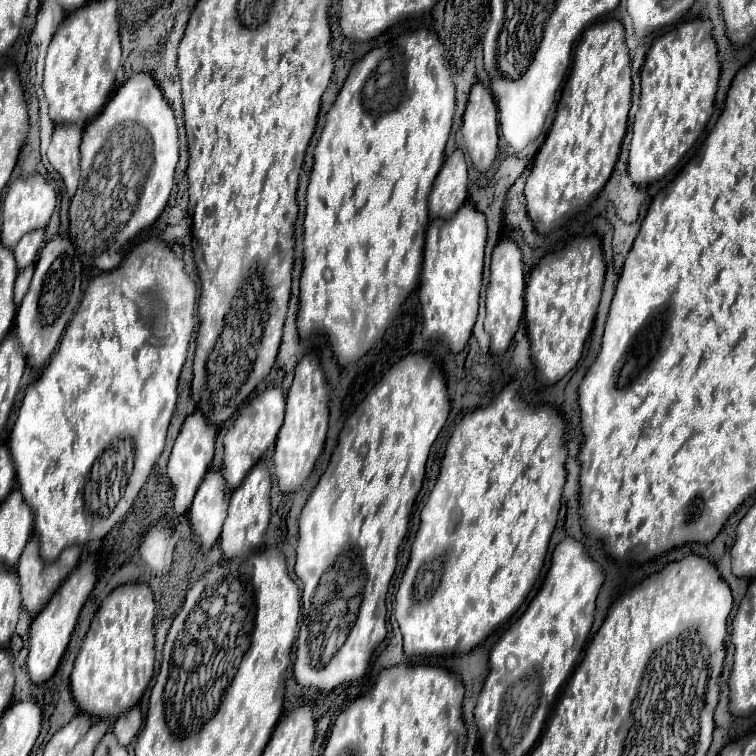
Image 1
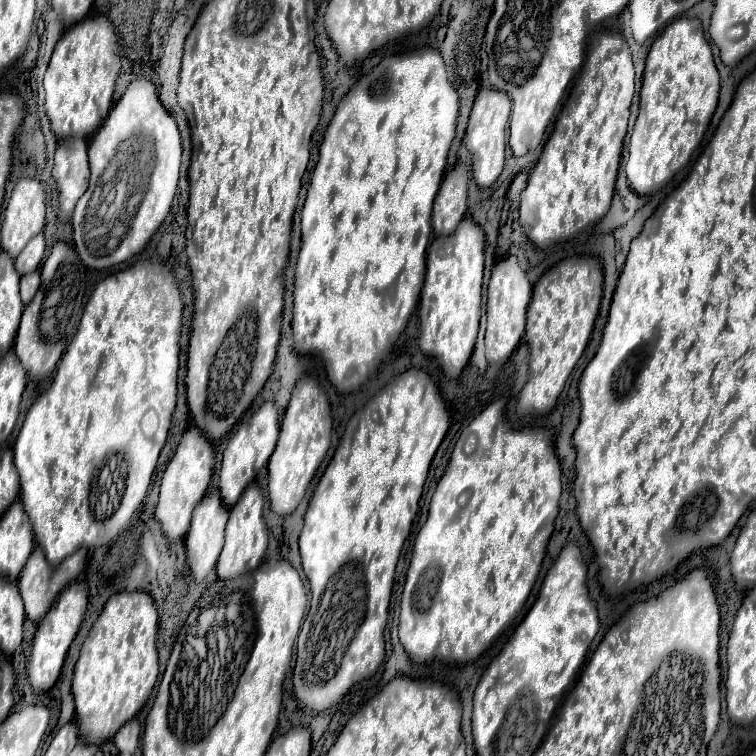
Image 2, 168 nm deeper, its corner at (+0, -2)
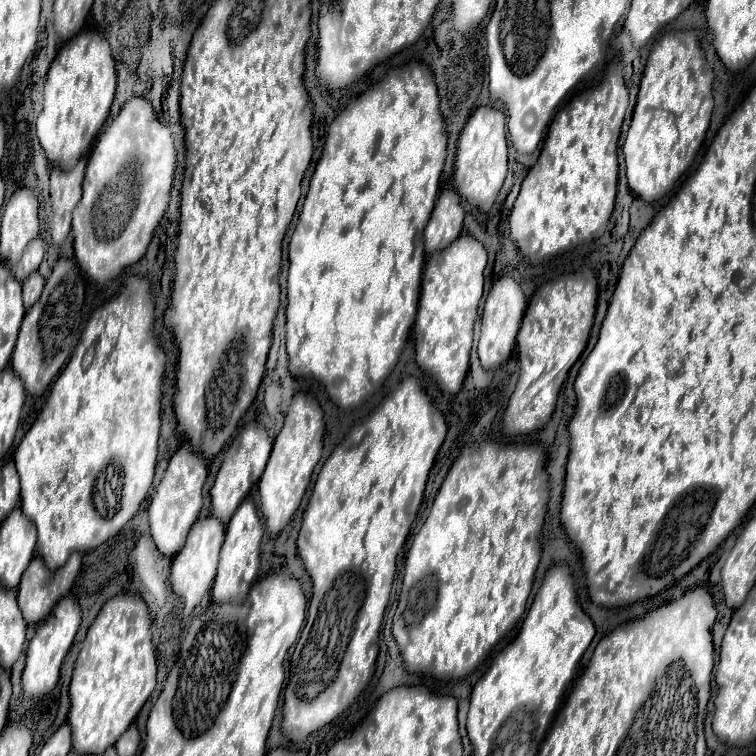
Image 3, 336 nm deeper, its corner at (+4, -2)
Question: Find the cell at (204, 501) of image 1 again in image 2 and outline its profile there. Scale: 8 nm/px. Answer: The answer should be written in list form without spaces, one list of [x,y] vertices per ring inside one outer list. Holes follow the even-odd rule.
[[[209,492],[193,512],[191,528],[185,538],[185,550],[187,566],[199,584],[217,564],[223,548],[227,518],[229,508],[221,502],[217,492]]]

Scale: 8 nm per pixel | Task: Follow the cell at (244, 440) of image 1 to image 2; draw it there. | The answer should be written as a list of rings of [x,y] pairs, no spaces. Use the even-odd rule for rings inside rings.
[[[265,402],[247,422],[249,426],[237,426],[237,430],[231,434],[227,448],[223,452],[223,466],[221,466],[221,484],[219,494],[225,506],[233,506],[241,492],[253,482],[257,472],[267,464],[269,456],[275,450],[275,442],[279,436],[279,412],[273,402]]]

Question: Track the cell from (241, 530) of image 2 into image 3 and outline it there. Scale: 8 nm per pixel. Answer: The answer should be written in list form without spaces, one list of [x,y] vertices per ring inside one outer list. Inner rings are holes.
[[[245,498],[225,528],[225,542],[221,546],[217,578],[213,582],[213,592],[211,592],[215,602],[225,602],[225,600],[241,602],[247,596],[247,592],[249,592],[251,584],[257,580],[257,572],[259,572],[261,536],[263,536],[263,528],[261,528],[261,520],[255,512],[255,504],[251,498]]]

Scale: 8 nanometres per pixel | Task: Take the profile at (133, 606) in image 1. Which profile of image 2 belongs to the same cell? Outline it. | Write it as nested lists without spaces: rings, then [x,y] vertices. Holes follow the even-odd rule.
[[[117,592],[113,594],[99,618],[95,620],[85,644],[81,646],[79,660],[75,664],[73,674],[73,696],[75,696],[75,712],[77,712],[77,728],[81,740],[89,744],[103,744],[105,740],[113,738],[117,730],[131,720],[143,704],[149,700],[153,686],[159,676],[159,662],[157,662],[157,608],[153,598],[147,592]]]

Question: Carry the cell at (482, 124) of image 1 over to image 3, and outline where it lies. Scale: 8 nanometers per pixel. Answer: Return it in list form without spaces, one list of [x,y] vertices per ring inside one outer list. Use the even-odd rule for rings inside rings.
[[[481,106],[469,116],[461,136],[457,140],[455,158],[455,188],[463,200],[481,210],[489,210],[499,194],[499,188],[507,174],[507,138],[505,138],[505,114],[491,106]]]

